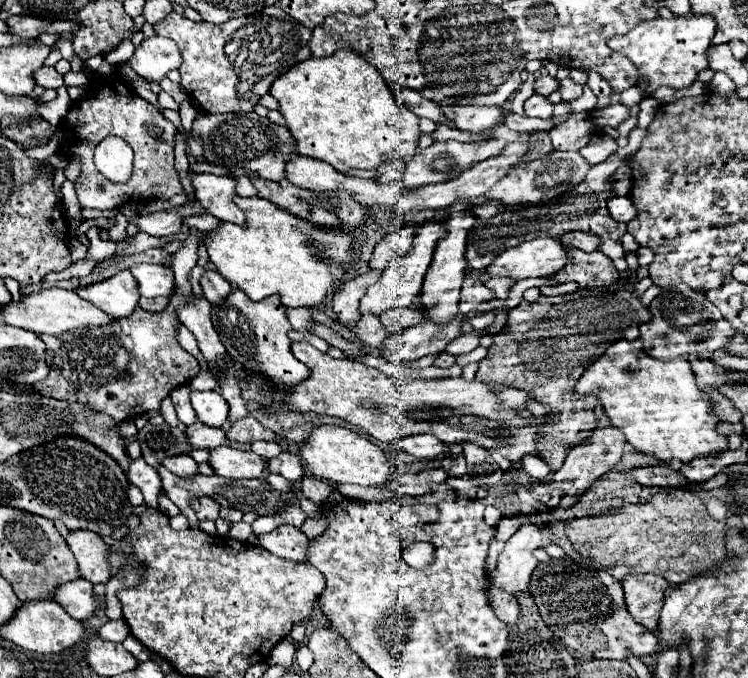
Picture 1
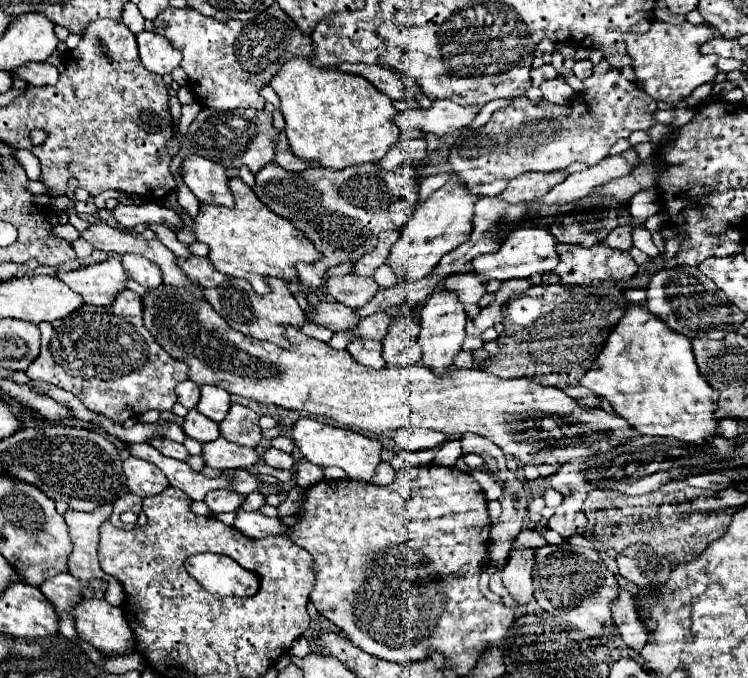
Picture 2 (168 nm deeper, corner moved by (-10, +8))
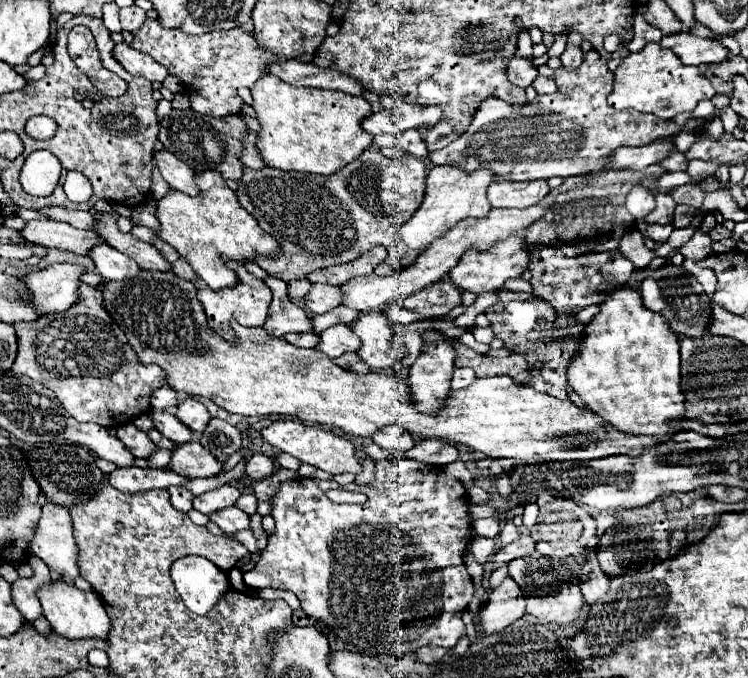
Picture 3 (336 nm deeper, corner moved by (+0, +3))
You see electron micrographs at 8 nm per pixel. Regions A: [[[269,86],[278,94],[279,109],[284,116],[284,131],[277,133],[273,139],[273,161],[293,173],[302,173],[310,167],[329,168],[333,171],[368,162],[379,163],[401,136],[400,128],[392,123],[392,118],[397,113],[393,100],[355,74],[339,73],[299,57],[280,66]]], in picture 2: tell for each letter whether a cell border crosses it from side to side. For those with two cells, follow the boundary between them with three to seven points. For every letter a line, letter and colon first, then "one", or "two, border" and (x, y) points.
A: two, border (283, 132), (288, 148), (295, 155), (308, 162), (313, 161), (319, 166)

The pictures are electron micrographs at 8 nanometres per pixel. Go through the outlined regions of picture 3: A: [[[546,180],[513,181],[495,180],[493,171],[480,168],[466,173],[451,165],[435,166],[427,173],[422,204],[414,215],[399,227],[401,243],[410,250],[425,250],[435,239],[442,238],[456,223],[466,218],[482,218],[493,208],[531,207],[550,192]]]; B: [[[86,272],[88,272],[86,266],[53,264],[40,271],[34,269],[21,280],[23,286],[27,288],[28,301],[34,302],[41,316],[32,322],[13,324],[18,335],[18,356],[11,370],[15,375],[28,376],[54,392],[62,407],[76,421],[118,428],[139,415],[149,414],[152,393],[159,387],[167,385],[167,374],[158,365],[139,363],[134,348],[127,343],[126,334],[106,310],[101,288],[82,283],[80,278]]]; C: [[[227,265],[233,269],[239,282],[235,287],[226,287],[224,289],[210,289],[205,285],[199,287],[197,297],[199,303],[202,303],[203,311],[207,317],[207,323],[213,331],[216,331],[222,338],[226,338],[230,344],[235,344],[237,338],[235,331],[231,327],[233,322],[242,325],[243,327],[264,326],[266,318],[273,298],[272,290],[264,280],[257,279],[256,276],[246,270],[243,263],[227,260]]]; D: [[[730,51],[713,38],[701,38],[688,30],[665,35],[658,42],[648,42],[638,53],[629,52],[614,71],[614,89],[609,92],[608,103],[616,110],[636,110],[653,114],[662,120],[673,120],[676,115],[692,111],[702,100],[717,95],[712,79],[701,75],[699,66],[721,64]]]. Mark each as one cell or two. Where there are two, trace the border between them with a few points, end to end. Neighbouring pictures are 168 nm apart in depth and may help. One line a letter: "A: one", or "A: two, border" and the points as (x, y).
A: two, border (494, 179), (486, 189), (486, 198), (492, 208)
B: two, border (83, 284), (78, 290), (78, 300), (65, 310), (57, 313), (41, 314)
C: one
D: two, border (659, 43), (668, 47), (684, 64), (698, 66)

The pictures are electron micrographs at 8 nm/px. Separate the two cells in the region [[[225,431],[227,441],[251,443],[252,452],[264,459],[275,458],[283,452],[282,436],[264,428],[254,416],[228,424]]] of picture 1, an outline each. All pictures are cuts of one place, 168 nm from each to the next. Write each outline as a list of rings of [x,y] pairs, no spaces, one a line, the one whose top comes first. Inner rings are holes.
[[[249,415],[242,421],[228,424],[225,428],[227,441],[254,443],[257,441],[270,441],[280,443],[282,436],[264,428],[259,420]]]
[[[257,441],[251,443],[251,447],[252,452],[255,452],[258,456],[262,456],[264,459],[275,458],[283,452],[283,446],[278,442]]]

